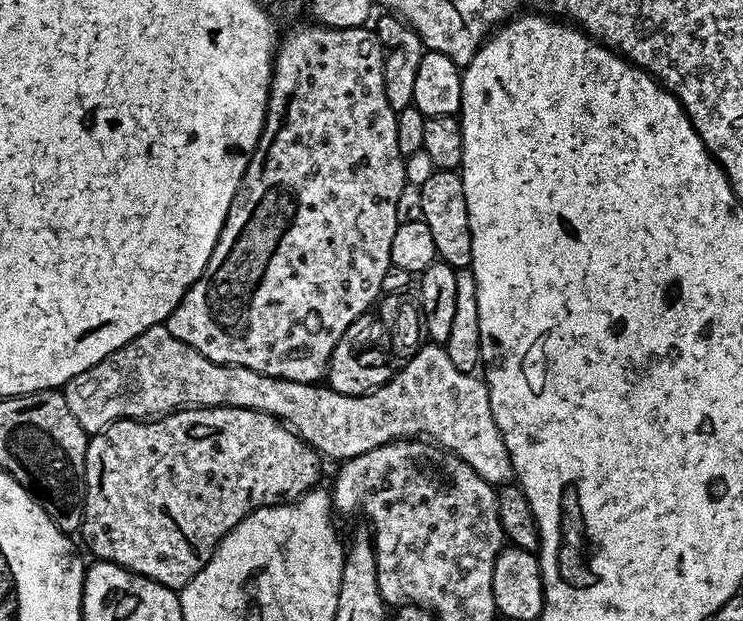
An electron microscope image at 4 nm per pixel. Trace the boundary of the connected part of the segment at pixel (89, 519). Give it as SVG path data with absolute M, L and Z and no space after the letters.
M182 408L166 416L146 420L113 420L110 426L95 433L88 441L84 467L84 521L80 524L79 535L84 536L84 544L93 552L96 560L109 560L111 564L128 568L162 586L179 590L192 581L194 574L198 574L206 562L210 562L222 538L226 538L226 534L234 530L242 518L259 508L297 500L302 494L317 487L321 483L320 463L322 460L318 453L277 416L249 408Z

